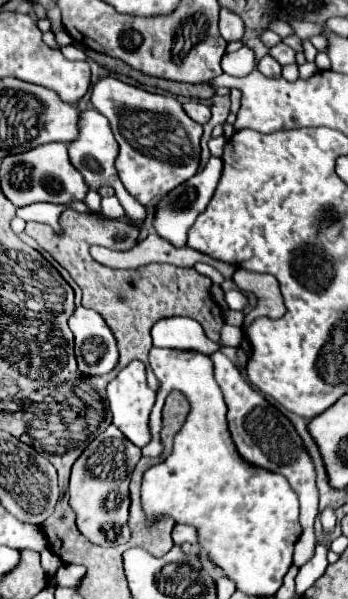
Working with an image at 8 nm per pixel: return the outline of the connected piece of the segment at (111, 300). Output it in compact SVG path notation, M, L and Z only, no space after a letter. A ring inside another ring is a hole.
M65 209L59 217L59 223L63 227L63 235L55 235L53 229L45 223L27 223L25 233L33 237L51 257L69 271L69 275L75 279L77 285L83 287L83 307L97 309L105 323L111 327L117 341L125 341L125 347L121 349L121 359L117 367L99 377L89 377L81 373L81 385L101 401L101 425L97 425L99 433L103 433L111 425L111 413L107 409L107 395L105 385L117 377L117 373L129 365L133 359L139 359L147 365L147 355L151 349L151 325L167 315L191 315L191 319L199 321L205 329L205 335L219 343L219 331L223 327L223 311L221 307L211 299L209 287L211 279L199 275L195 269L181 269L167 263L149 263L133 271L119 271L99 265L89 255L91 245L101 245L107 249L133 249L139 243L139 229L133 225L125 225L113 219L97 219L93 215L81 215L73 209ZM117 233L125 233L127 239L121 243L115 243L113 237Z

